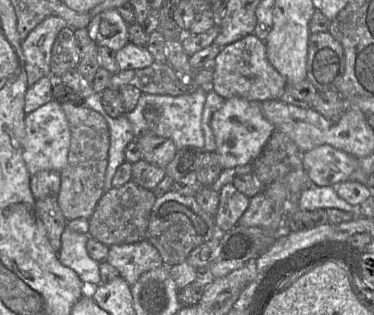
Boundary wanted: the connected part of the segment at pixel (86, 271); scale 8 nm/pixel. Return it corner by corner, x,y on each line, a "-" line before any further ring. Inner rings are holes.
66,226
61,235
58,258
64,266
72,269
83,282
83,295
92,296
92,292
101,280
100,263
88,255
86,247
88,239
88,234
75,232

